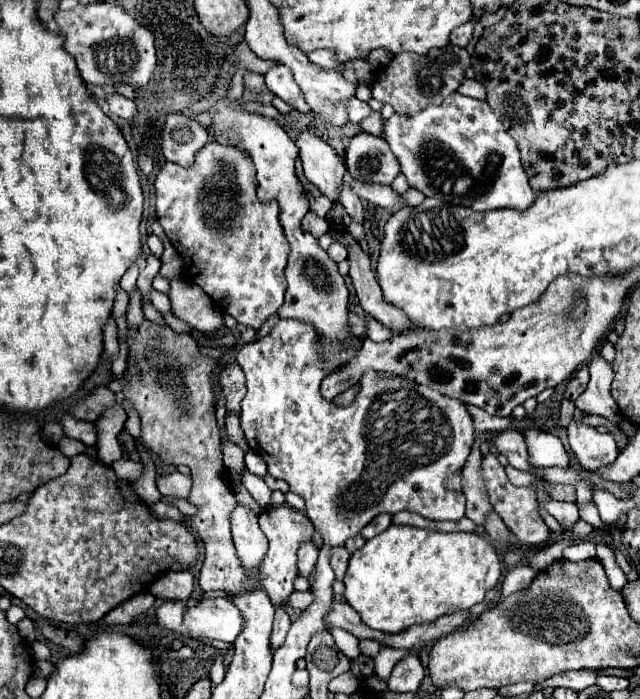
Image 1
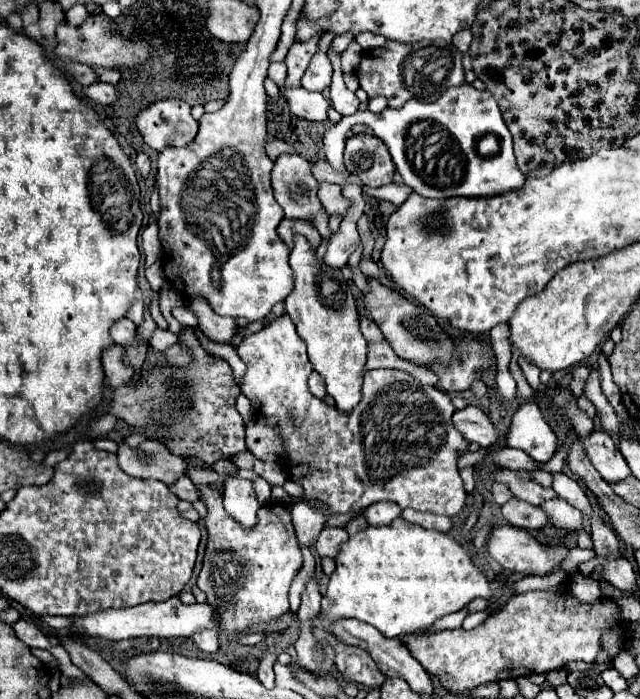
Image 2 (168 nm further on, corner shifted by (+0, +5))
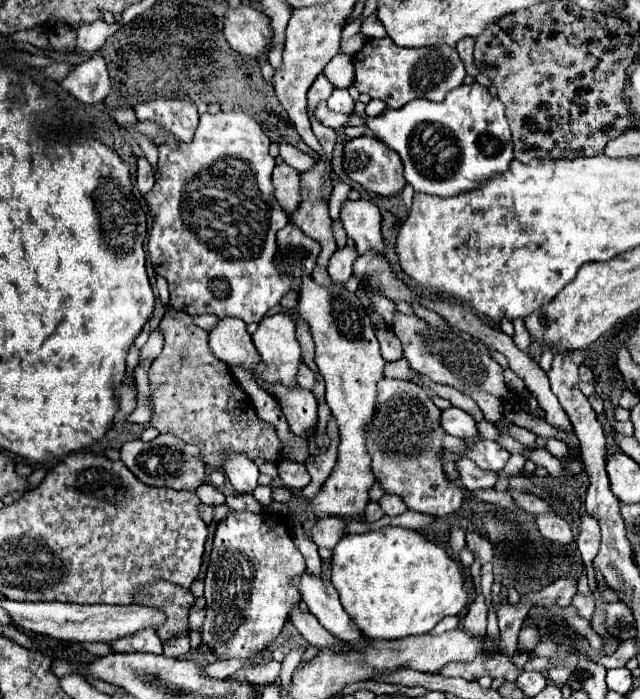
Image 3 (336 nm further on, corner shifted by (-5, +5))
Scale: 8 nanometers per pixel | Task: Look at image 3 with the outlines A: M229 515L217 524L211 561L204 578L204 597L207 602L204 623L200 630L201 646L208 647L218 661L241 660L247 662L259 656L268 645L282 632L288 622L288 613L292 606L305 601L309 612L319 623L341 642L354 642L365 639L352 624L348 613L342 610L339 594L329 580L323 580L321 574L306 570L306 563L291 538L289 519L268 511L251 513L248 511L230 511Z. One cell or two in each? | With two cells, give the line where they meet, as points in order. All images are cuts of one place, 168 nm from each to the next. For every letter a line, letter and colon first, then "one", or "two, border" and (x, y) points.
A: two, border (305, 570), (295, 575), (289, 581), (302, 600)

